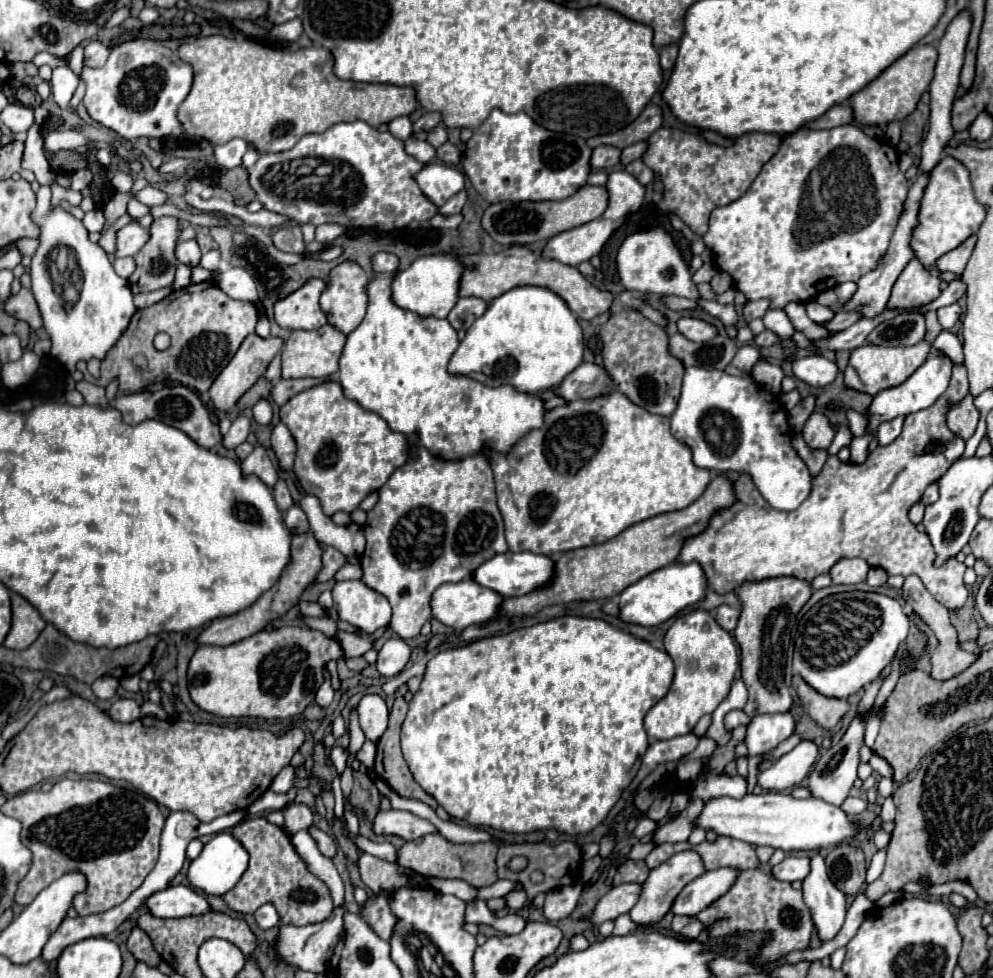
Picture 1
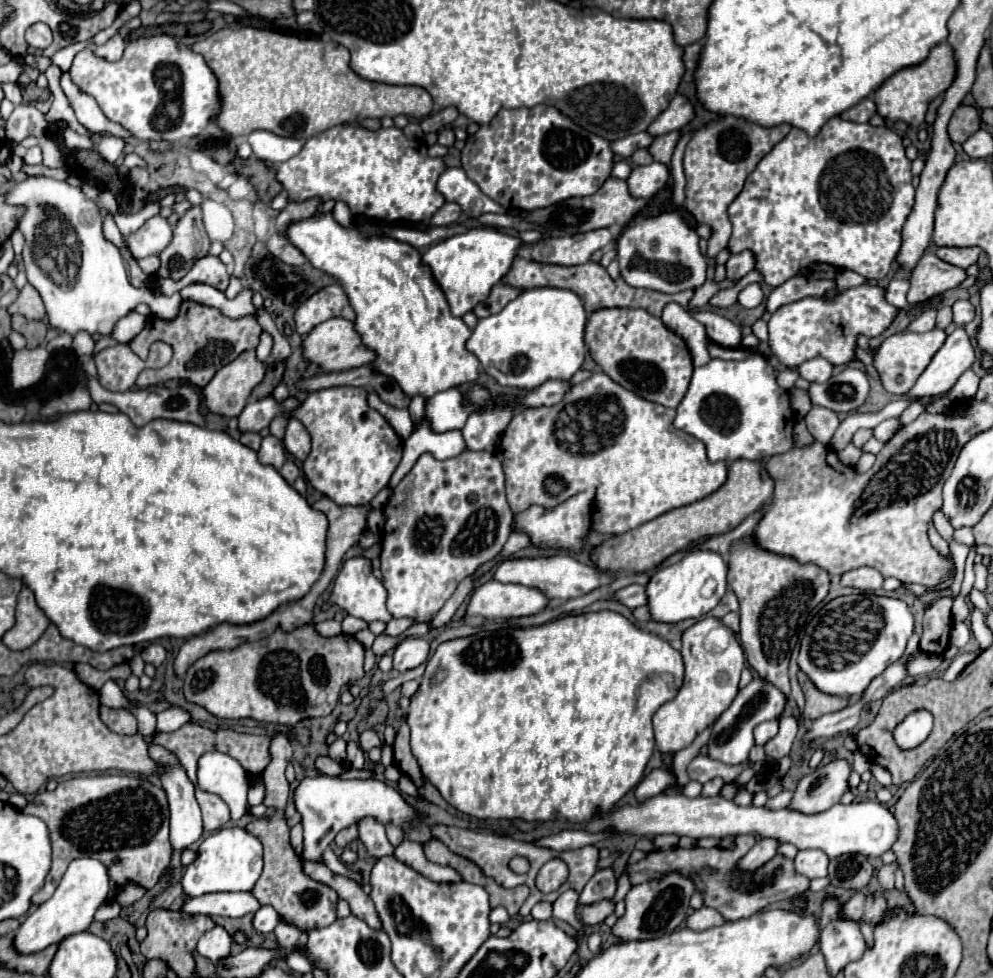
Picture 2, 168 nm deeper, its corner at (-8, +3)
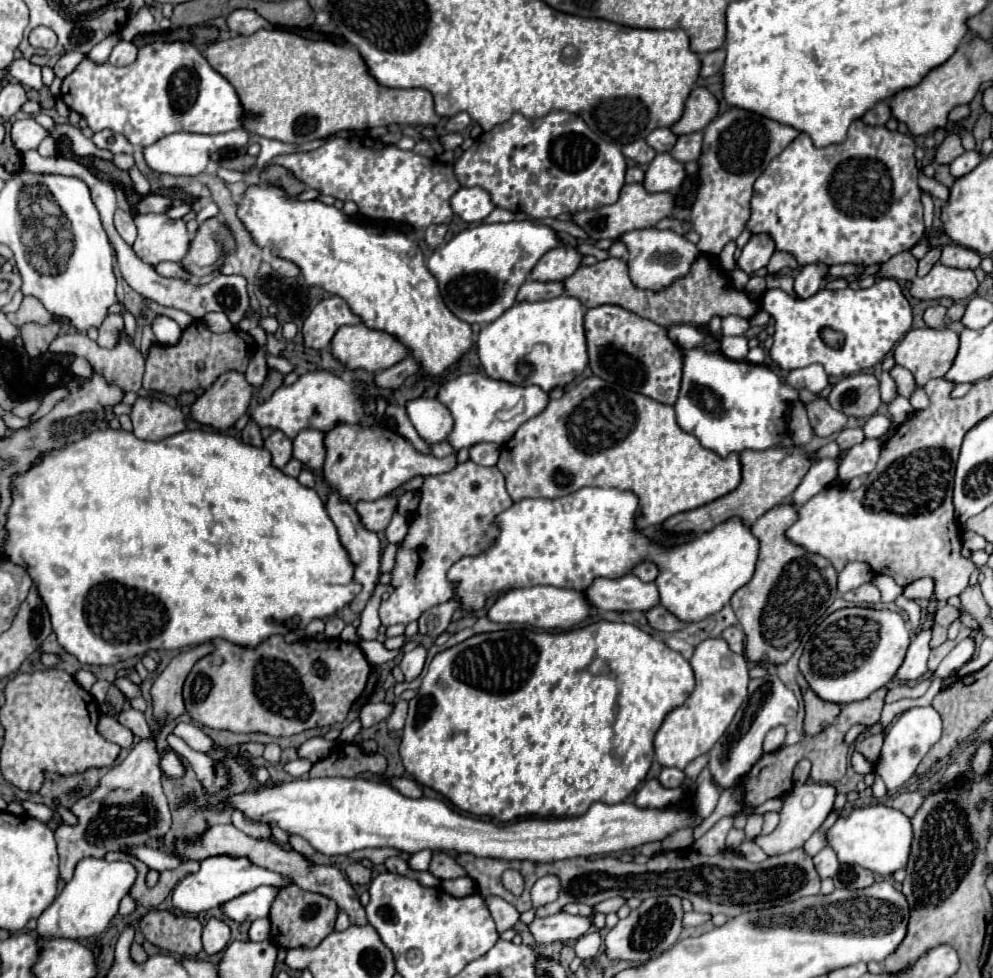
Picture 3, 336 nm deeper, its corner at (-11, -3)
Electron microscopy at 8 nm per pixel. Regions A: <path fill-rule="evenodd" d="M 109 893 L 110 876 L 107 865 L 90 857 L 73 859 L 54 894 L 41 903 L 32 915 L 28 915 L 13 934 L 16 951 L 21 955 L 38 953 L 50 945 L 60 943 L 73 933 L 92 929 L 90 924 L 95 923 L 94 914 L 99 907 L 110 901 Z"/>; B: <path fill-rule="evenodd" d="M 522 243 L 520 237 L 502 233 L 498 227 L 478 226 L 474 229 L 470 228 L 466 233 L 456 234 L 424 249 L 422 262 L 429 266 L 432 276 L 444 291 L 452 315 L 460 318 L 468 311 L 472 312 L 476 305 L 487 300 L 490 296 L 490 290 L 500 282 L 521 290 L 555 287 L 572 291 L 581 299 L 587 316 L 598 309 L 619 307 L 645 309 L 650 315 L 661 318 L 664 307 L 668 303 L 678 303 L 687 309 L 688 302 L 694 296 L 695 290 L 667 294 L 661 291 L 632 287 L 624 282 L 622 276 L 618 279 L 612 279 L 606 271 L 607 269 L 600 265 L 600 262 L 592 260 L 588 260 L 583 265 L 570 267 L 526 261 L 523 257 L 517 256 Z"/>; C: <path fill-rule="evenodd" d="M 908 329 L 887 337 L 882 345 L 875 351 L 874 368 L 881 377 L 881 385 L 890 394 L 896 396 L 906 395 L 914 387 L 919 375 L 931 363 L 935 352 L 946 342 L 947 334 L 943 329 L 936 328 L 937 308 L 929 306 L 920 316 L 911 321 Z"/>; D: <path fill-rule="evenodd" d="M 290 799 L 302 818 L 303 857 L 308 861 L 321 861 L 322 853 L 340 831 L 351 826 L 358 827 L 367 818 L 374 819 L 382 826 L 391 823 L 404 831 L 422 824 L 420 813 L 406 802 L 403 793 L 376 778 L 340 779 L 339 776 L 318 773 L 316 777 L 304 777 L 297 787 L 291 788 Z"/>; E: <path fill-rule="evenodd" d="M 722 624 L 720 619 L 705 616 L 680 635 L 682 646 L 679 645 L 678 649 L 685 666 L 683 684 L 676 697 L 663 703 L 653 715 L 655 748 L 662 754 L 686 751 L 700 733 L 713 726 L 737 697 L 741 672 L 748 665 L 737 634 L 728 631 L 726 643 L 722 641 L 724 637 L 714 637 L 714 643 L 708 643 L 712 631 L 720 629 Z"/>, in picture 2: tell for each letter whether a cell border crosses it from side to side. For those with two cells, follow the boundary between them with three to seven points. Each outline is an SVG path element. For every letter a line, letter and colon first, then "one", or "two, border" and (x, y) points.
A: one
B: two, border (516, 255), (513, 258), (511, 267), (503, 275), (501, 281)
C: two, border (935, 328), (925, 332), (907, 330)
D: one
E: one

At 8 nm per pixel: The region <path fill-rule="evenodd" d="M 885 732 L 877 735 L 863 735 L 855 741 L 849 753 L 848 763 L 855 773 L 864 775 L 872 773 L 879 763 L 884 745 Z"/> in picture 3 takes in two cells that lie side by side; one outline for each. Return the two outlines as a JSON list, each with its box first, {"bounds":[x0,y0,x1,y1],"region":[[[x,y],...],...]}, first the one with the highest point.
[{"bounds":[852,732,885,766],"region":[[[885,732],[877,735],[863,735],[855,741],[852,749],[858,751],[869,763],[876,766],[880,761],[881,750],[884,745]]]},{"bounds":[848,750,875,777],"region":[[[851,750],[848,760],[848,763],[853,768],[853,771],[859,775],[862,775],[862,777],[866,774],[872,773],[875,770],[875,766],[869,763],[869,761],[867,761],[867,759],[865,759],[865,757],[863,757],[863,755],[856,750]]]}]

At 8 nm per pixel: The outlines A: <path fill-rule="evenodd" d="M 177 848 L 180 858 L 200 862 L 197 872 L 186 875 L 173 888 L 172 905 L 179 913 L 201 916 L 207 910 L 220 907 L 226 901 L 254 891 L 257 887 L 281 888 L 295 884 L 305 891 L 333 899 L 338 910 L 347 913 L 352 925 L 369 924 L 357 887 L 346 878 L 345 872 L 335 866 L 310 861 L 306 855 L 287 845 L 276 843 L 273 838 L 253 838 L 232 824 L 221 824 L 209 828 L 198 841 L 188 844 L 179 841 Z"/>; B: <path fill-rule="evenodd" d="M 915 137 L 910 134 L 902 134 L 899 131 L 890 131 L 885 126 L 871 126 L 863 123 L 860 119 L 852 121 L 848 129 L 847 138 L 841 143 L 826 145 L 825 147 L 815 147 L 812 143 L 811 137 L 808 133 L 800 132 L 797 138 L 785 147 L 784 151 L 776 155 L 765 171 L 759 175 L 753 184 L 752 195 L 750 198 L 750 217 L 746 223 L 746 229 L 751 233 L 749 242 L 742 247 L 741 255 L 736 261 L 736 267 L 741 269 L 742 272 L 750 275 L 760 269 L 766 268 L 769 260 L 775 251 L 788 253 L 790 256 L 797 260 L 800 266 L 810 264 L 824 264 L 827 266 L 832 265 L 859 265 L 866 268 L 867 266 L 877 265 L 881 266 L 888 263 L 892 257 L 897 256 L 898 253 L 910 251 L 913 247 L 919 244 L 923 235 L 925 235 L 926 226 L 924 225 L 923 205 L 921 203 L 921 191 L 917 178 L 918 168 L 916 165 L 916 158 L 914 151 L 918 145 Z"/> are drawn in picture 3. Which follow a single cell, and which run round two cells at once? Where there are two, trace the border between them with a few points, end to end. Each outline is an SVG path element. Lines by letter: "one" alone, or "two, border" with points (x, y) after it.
A: two, border (199, 861), (207, 856), (222, 853), (242, 855), (256, 864), (286, 876), (292, 883)
B: two, border (751, 236), (759, 233), (767, 235), (773, 242), (775, 250)

